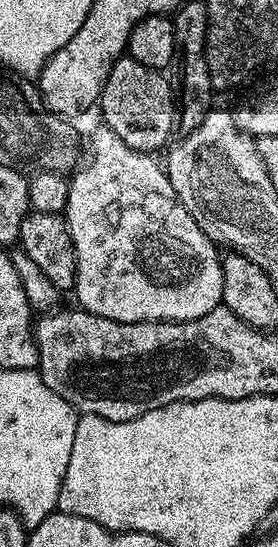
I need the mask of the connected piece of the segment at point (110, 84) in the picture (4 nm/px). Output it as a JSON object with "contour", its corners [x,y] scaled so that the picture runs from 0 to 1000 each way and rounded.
{"contour":[[[439,101],[410,115],[360,168],[356,199],[381,234],[410,239],[410,247],[424,247],[453,269],[500,280],[558,282],[558,272],[586,274],[608,263],[604,249],[622,249],[619,219],[633,197],[601,139],[579,128],[496,115],[478,104]]]}

